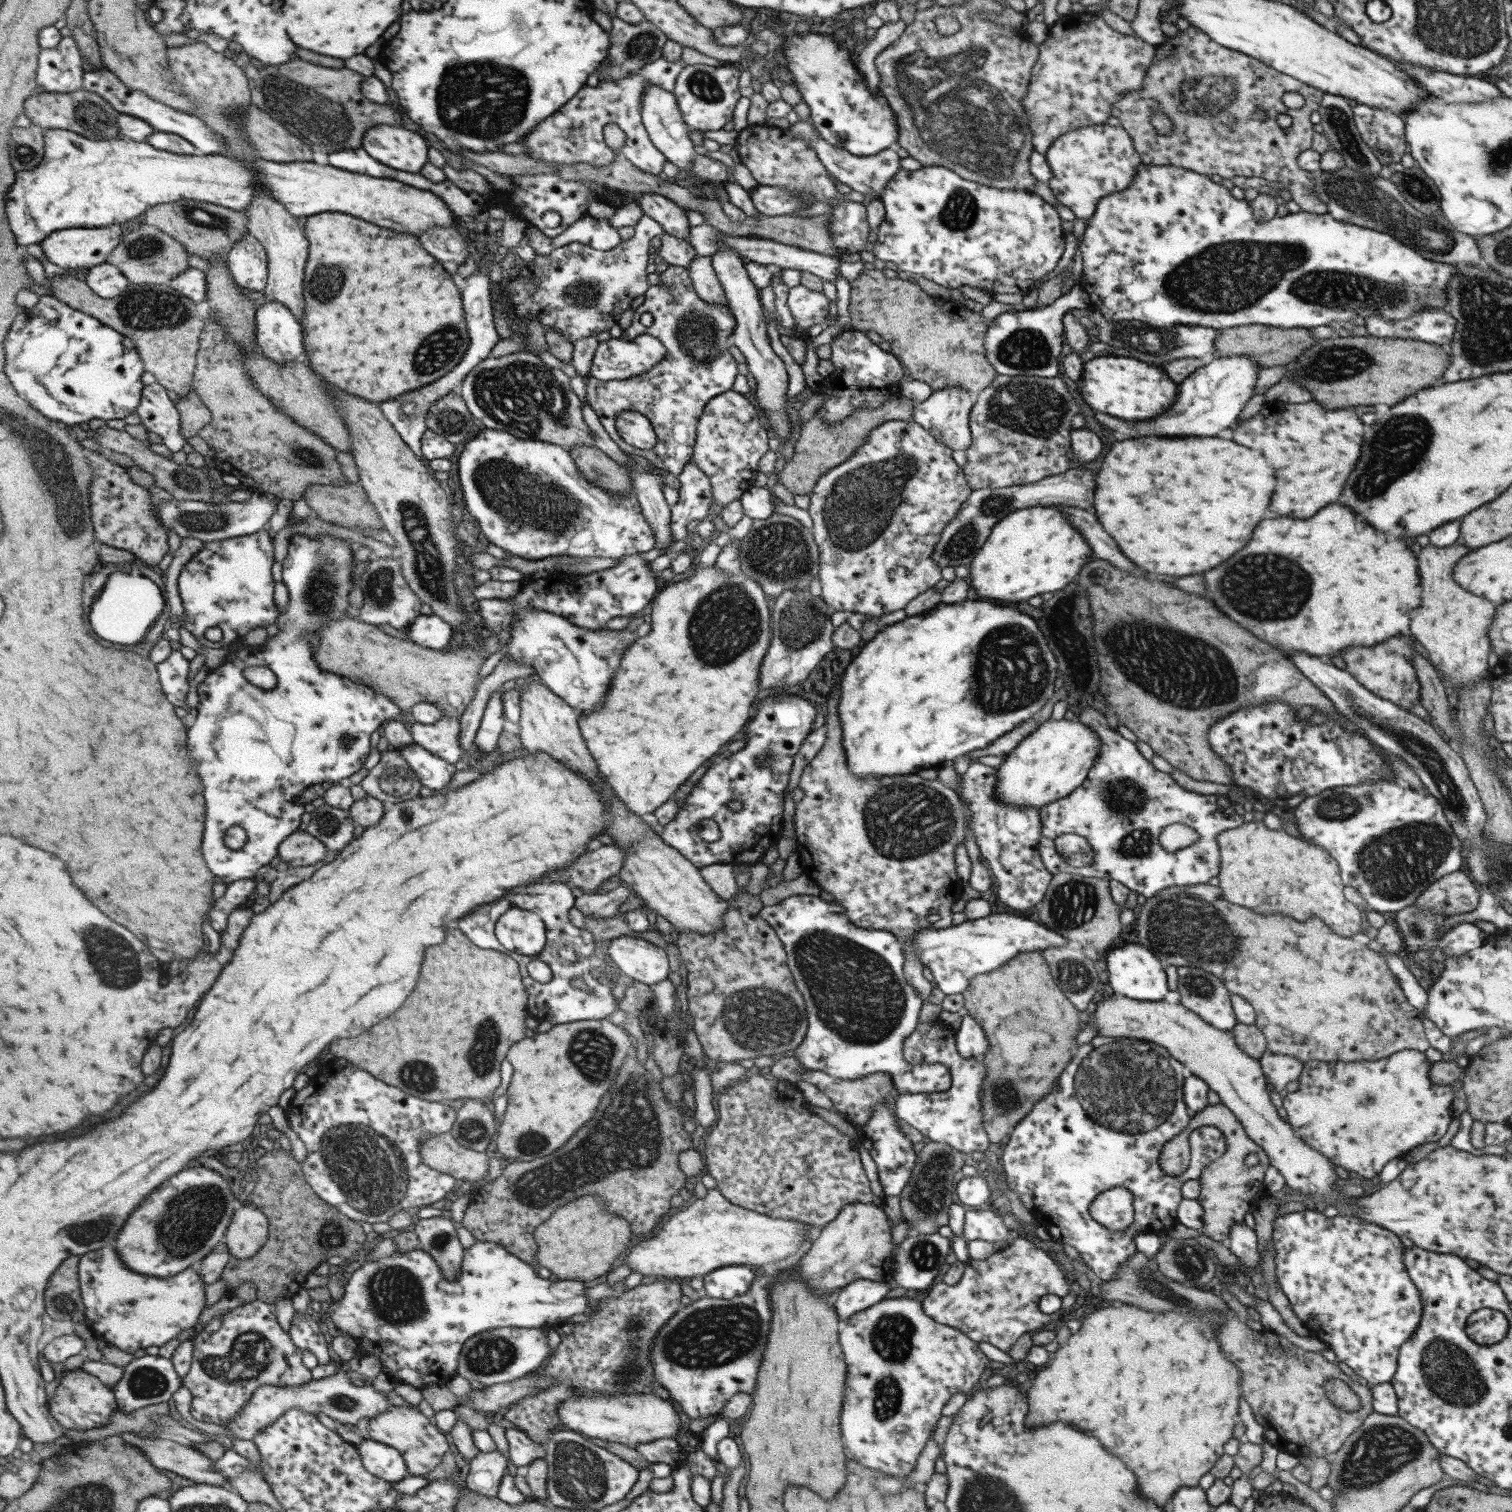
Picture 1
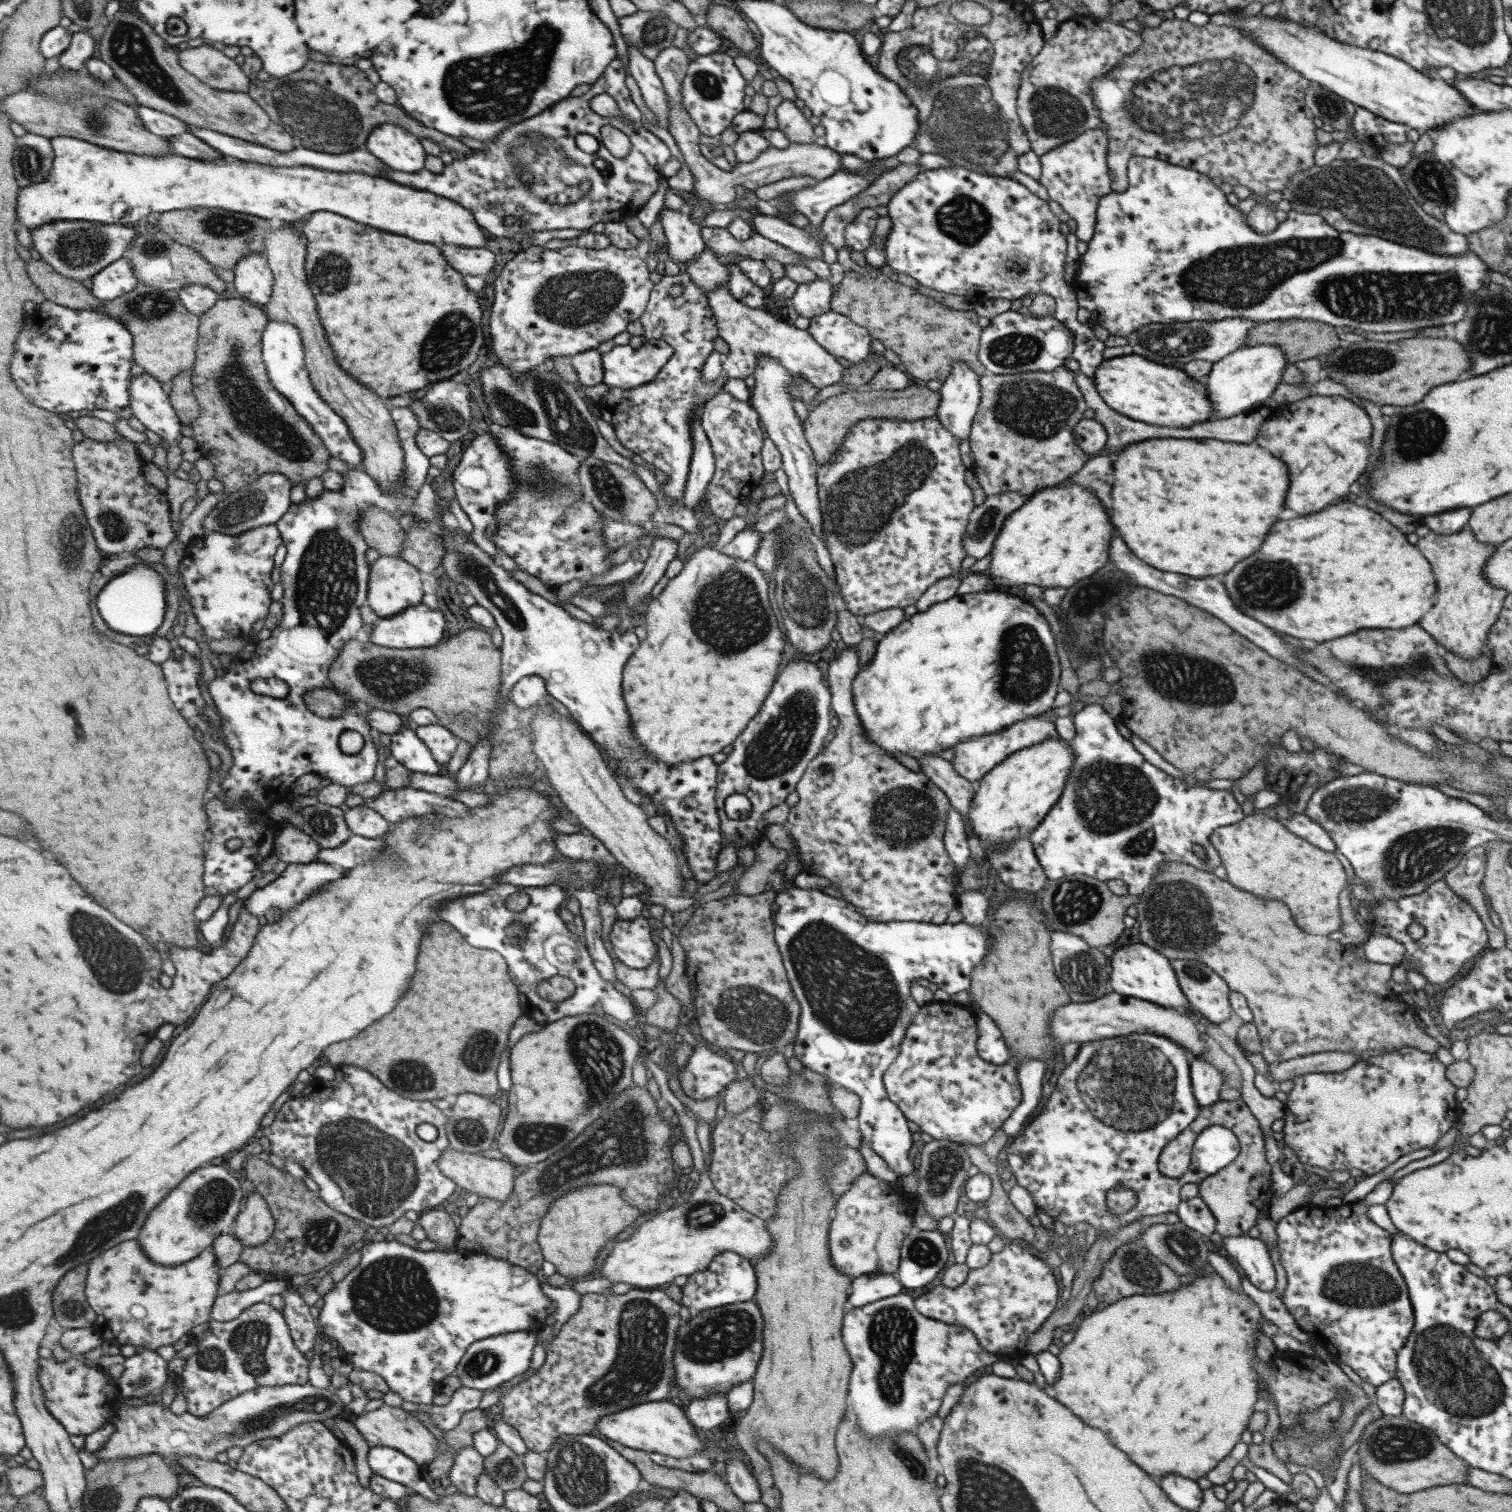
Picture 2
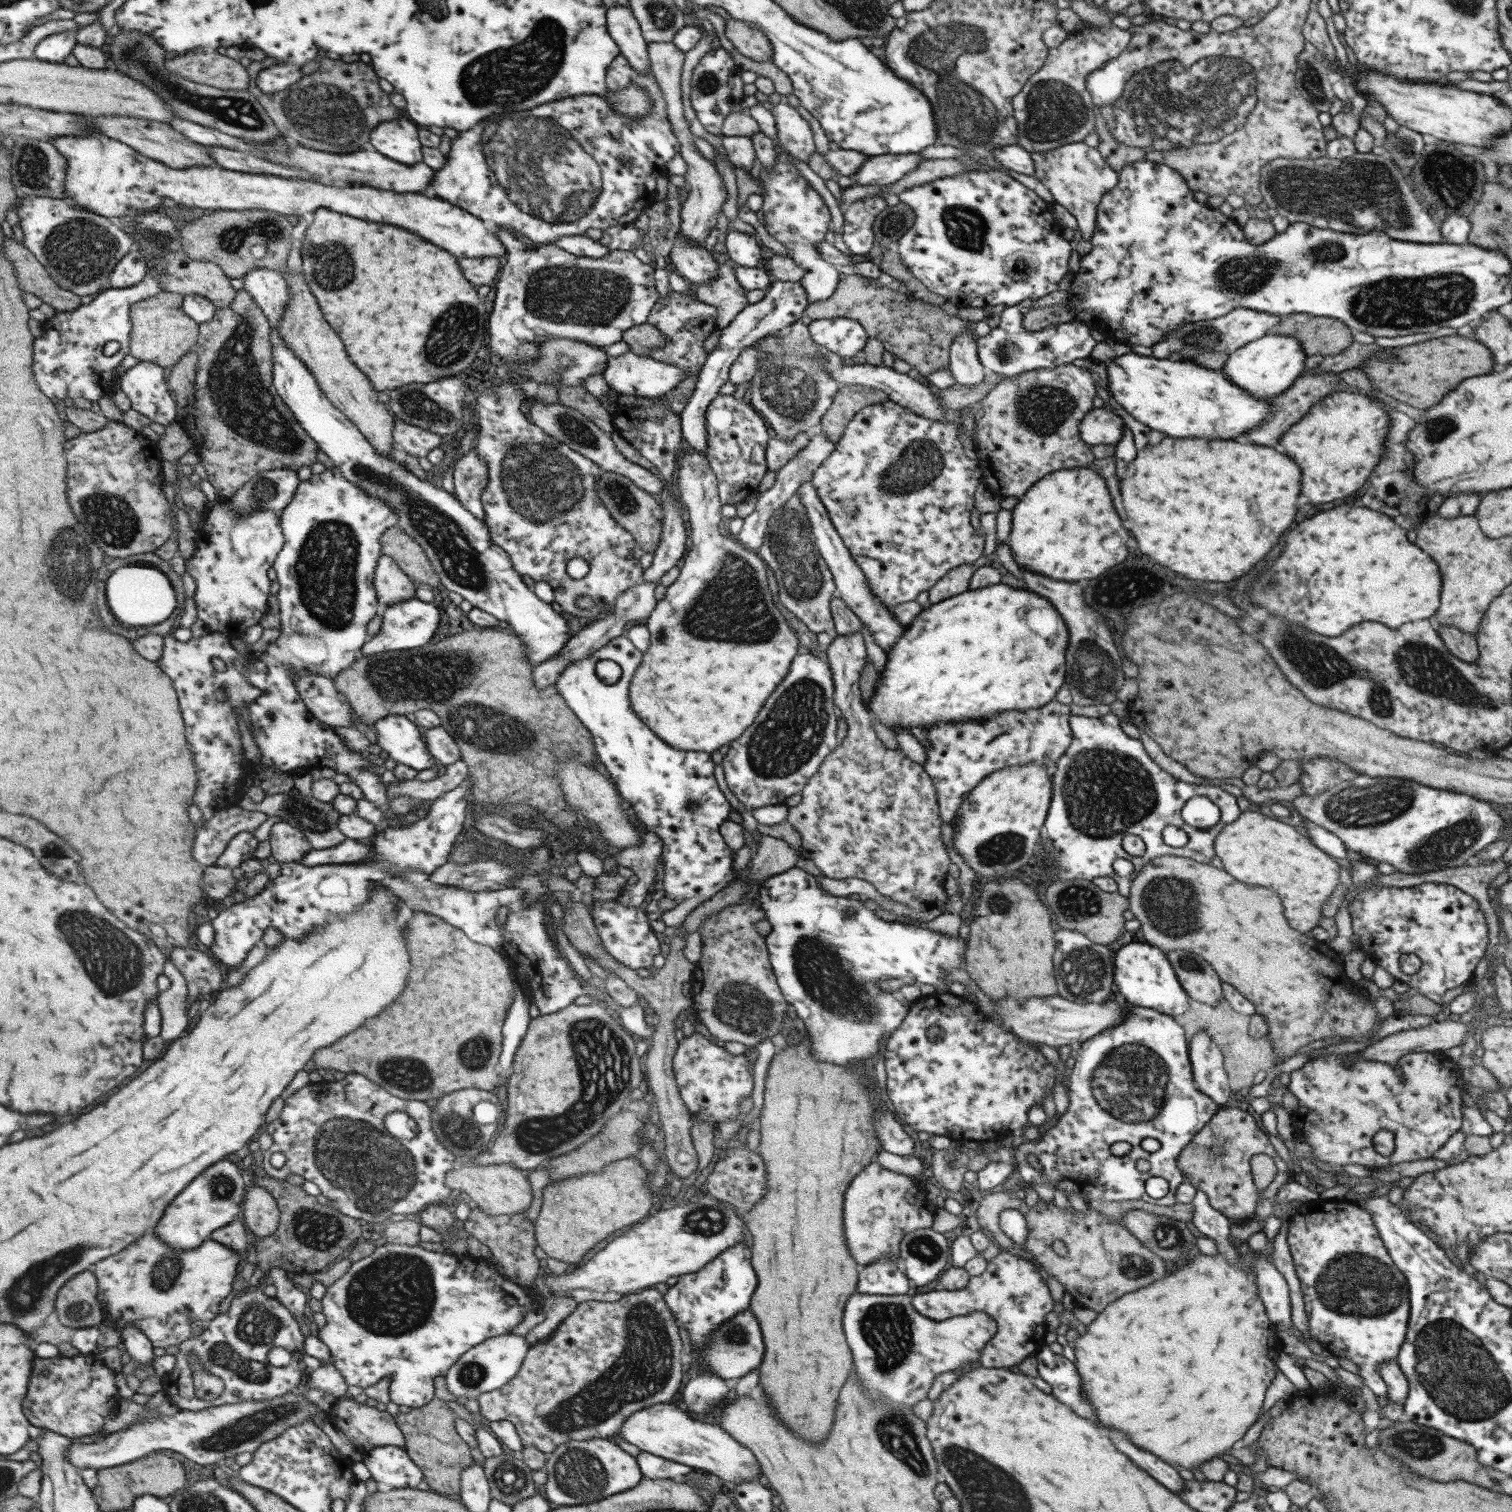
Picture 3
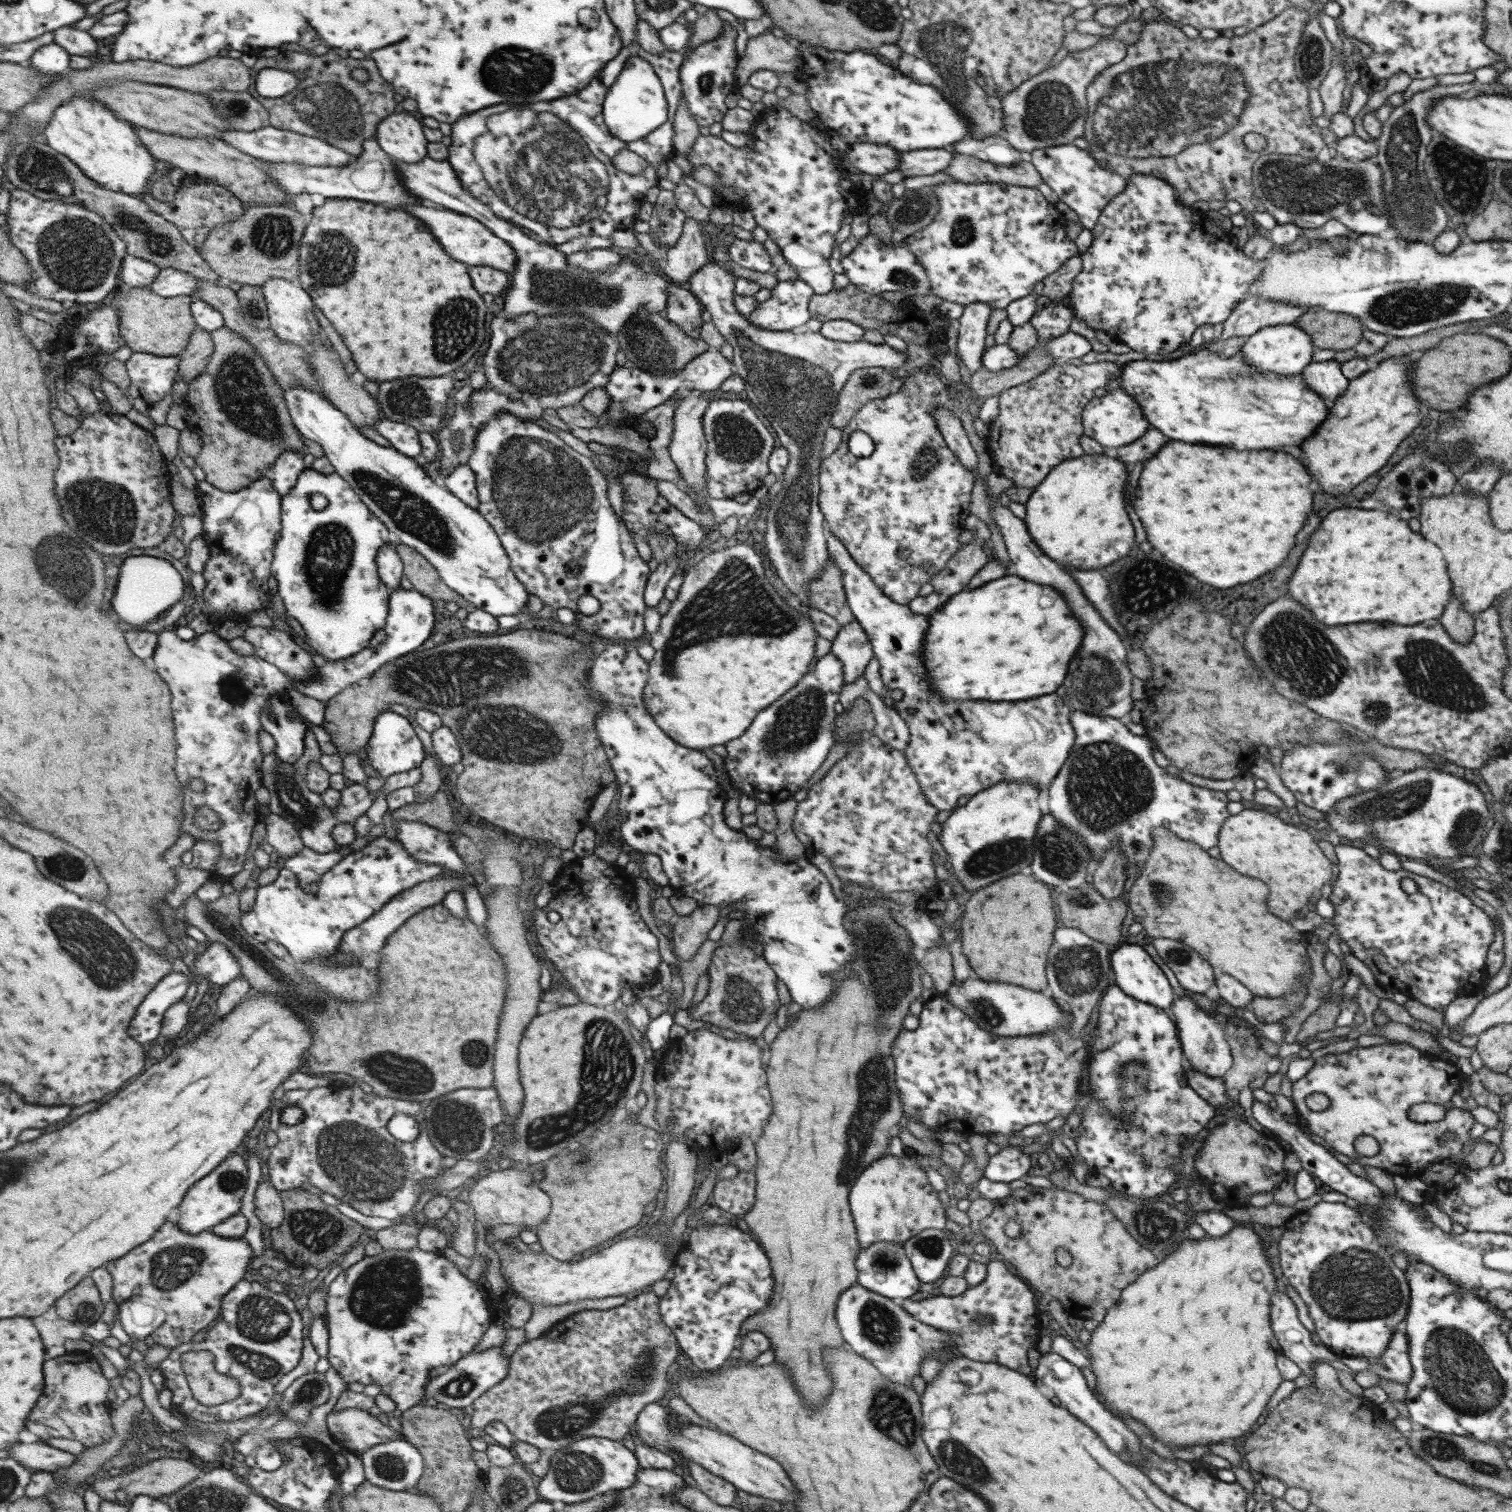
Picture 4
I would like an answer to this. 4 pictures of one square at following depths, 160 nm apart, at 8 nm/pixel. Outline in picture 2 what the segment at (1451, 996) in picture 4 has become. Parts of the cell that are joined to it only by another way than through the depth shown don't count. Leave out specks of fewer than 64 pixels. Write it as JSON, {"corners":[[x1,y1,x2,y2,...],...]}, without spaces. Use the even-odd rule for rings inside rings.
{"corners":[[1290,812,1290,815,1289,819,1283,824,1285,829,1289,829,1295,836,1306,840,1309,844,1321,850,1337,852,1335,843,1320,824,1317,824,1314,820,1309,820,1301,813],[1442,879,1429,884,1421,894,1403,896,1397,900,1383,898,1373,904,1372,917,1363,913,1369,934,1385,935,1403,945,1403,958,1396,962,1408,971,1412,970,1426,978,1427,987,1445,989,1451,980,1455,980,1463,968,1475,963,1477,954,1487,948,1487,932,1480,916,1457,894,1453,894],[1418,924,1423,928,1423,936,1419,940,1411,940,1407,935,1407,927]]}

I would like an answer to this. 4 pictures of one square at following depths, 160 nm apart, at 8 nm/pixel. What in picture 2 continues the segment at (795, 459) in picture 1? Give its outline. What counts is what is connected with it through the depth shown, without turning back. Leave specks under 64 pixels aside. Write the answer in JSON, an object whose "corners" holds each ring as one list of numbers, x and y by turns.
{"corners":[[911,381,910,385,902,391,866,387,863,390,841,393,821,401,814,410,808,412,802,424,802,431,815,462,821,466,829,462,830,454,835,453,837,446,841,446,849,427,858,420,885,418,914,421,933,417,937,411,937,405,939,405,938,392,928,390,917,382]]}

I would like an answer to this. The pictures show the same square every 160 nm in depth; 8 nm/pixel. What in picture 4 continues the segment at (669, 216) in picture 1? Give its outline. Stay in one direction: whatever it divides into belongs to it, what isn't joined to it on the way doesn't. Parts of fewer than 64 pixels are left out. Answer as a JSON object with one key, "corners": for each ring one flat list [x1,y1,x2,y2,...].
{"corners":[[709,260,707,264,704,264,695,274,690,276,690,280,686,282,686,288,700,302,701,310,709,312,713,326,731,346,733,373,741,377,743,384,745,384,744,391,747,402,761,411,775,435,777,446,784,447,785,451,789,453,787,465,780,474,782,476,781,490,776,492,772,498,769,510,765,515,764,552,789,592,795,594,802,604,808,607,807,616,810,618,815,632,821,638,831,642,840,629,840,624,832,616,810,606,808,596,806,596,806,582,820,577,822,566,828,559,824,519,818,505,820,489,818,474,822,461,821,442,825,429,830,426,830,415,835,407,835,399,851,372,863,367,895,368,898,370,905,364,907,354,903,351,895,351,884,342,874,345,863,339,857,342,832,341,829,338,823,338,822,334,818,332,812,332,805,328,789,331,758,328,734,307,734,293,732,292,734,280,735,276,723,264]]}

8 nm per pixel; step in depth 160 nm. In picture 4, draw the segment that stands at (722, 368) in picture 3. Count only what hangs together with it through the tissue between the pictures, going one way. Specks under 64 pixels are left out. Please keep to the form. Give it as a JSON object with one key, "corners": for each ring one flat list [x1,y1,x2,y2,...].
{"corners":[[802,280,778,281,770,297,759,302,746,317,763,330,789,331,804,328,809,320,808,302,814,292]]}

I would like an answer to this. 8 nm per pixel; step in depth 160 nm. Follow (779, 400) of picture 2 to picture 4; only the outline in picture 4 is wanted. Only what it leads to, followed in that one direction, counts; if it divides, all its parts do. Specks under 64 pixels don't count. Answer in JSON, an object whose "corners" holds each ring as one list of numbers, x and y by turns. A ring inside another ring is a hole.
{"corners":[[824,522,823,526,829,559,835,561,842,574,847,606,864,630,873,656,878,660,881,682,886,686,887,692,899,690,902,694,901,699,894,702,896,713,908,728,909,740,902,753,927,802,930,802,931,806,938,811,955,809,959,796,973,796,1002,780,1030,782,1039,791,1042,788,1048,788,1061,765,1066,761,1074,743,1074,730,1068,717,1071,710,1064,699,1055,694,1047,694,1047,696,1031,698,1023,702,999,702,999,710,965,710,965,706,961,706,961,702,957,702,957,699,950,701,940,697,939,693,930,689,930,680,927,680,927,670,921,659,921,649,928,627,928,615,915,614,907,605,887,598,873,584,871,578,855,564,838,538,830,534,827,530,828,524],[907,708,915,710,913,715,907,713]]}

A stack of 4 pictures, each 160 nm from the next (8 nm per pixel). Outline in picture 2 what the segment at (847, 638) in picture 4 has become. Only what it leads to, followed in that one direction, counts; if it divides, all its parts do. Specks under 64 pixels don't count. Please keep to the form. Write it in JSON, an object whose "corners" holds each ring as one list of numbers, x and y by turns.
{"corners":[[855,646,835,650,834,657,828,662,826,670,825,683,830,692,830,708,835,712,836,717,833,721,832,736,833,739,824,743,819,754,812,758,803,771,802,777,796,784,798,802,789,807,786,818,786,825,790,835,794,839,798,848,799,861,803,864,803,871,810,875,820,876,829,880,835,890,841,893,841,900,857,908,862,914,863,920,867,922,923,922,930,924,943,924,947,919,948,912,956,908,955,885,957,884,957,874,954,864,949,859,949,855,943,844,944,820,950,807,945,793,934,783,919,771,913,772,904,767,898,760,893,760,891,755,883,754,884,750,877,746,870,738,866,737,864,728,861,726,859,717,855,712,852,695,852,681,859,672,859,661,855,654]]}

